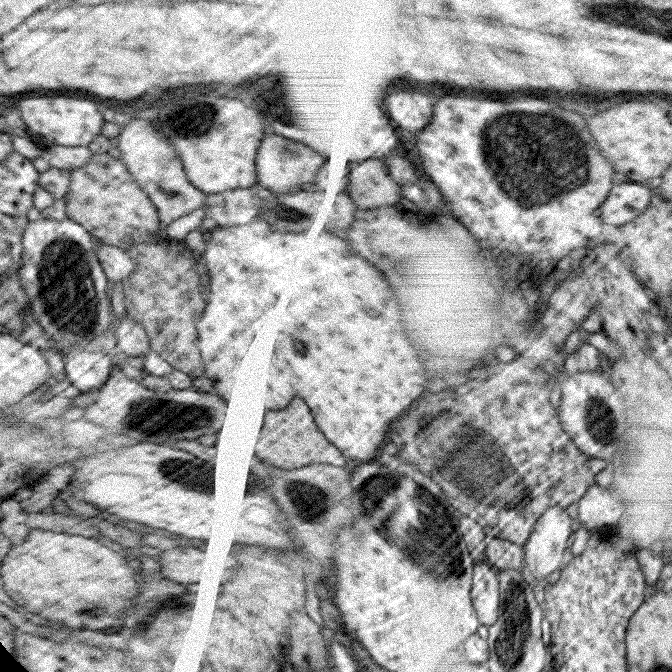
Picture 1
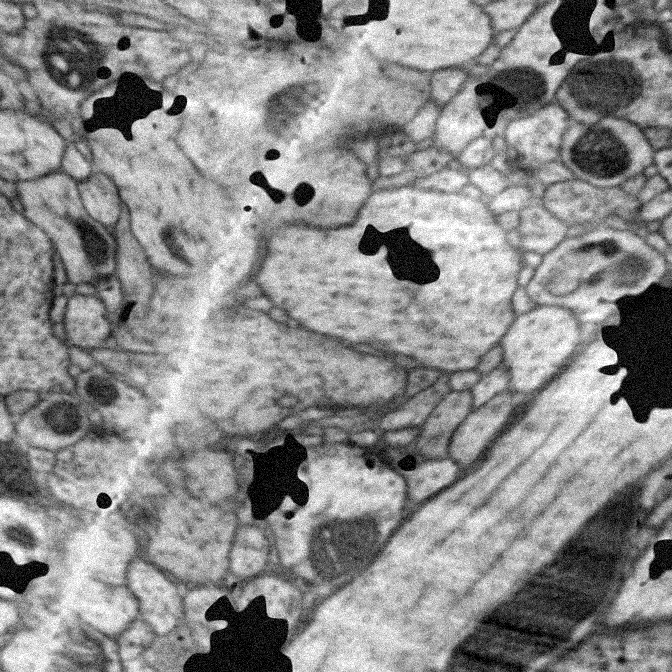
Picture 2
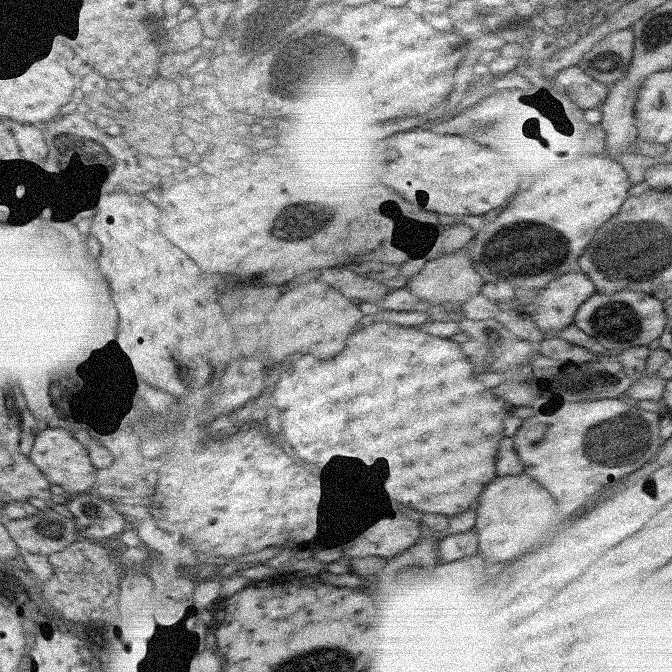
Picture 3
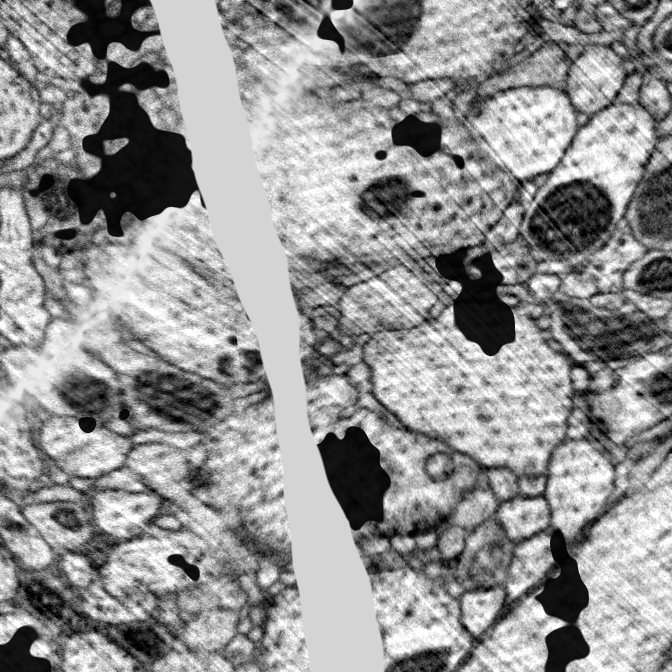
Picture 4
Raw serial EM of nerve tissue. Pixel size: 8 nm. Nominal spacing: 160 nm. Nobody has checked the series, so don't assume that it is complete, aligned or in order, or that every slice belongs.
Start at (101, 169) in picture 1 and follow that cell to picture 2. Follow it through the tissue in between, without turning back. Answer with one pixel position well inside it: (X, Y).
(575, 202)

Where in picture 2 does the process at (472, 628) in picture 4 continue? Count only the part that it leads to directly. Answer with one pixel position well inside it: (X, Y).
(429, 479)

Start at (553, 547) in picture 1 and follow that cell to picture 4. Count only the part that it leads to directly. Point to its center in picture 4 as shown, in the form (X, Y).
(79, 449)

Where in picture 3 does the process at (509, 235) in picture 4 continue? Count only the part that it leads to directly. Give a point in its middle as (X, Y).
(455, 239)

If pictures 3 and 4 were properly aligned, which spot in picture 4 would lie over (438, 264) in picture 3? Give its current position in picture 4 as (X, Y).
(508, 239)

